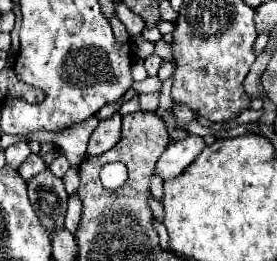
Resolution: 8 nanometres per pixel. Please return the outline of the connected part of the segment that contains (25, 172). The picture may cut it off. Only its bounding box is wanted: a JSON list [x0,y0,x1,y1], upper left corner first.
[18,153,46,181]

